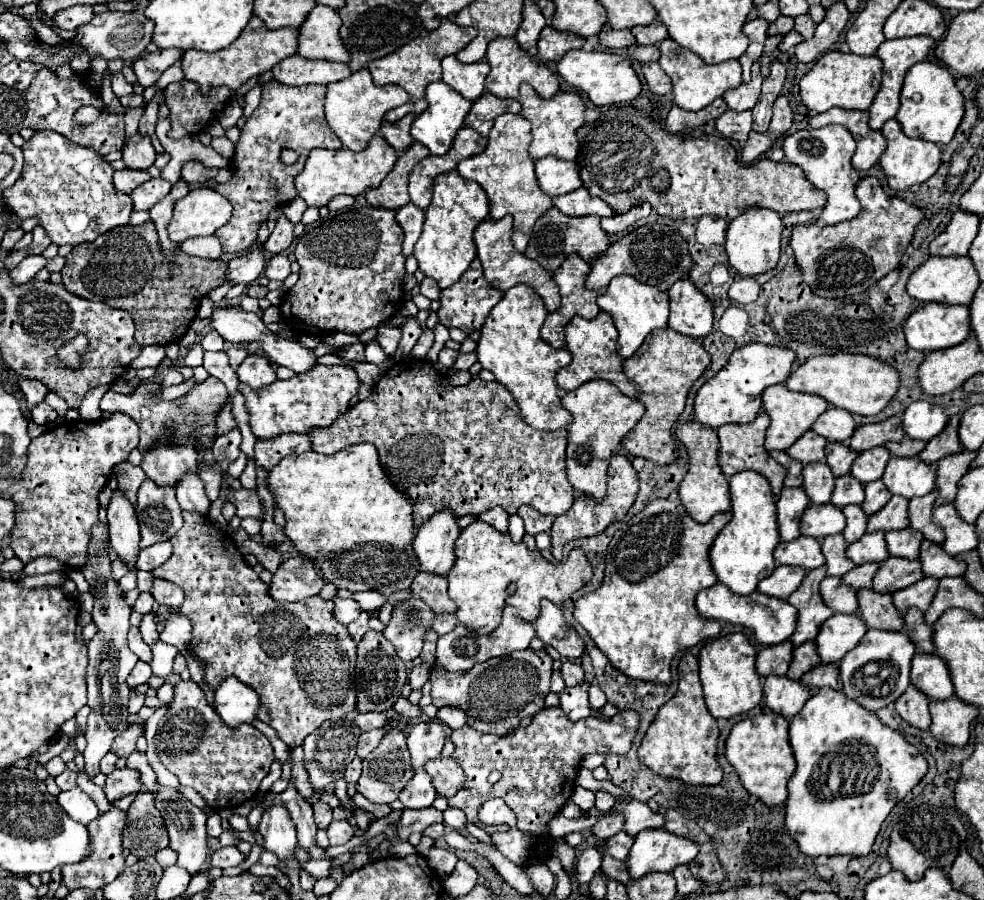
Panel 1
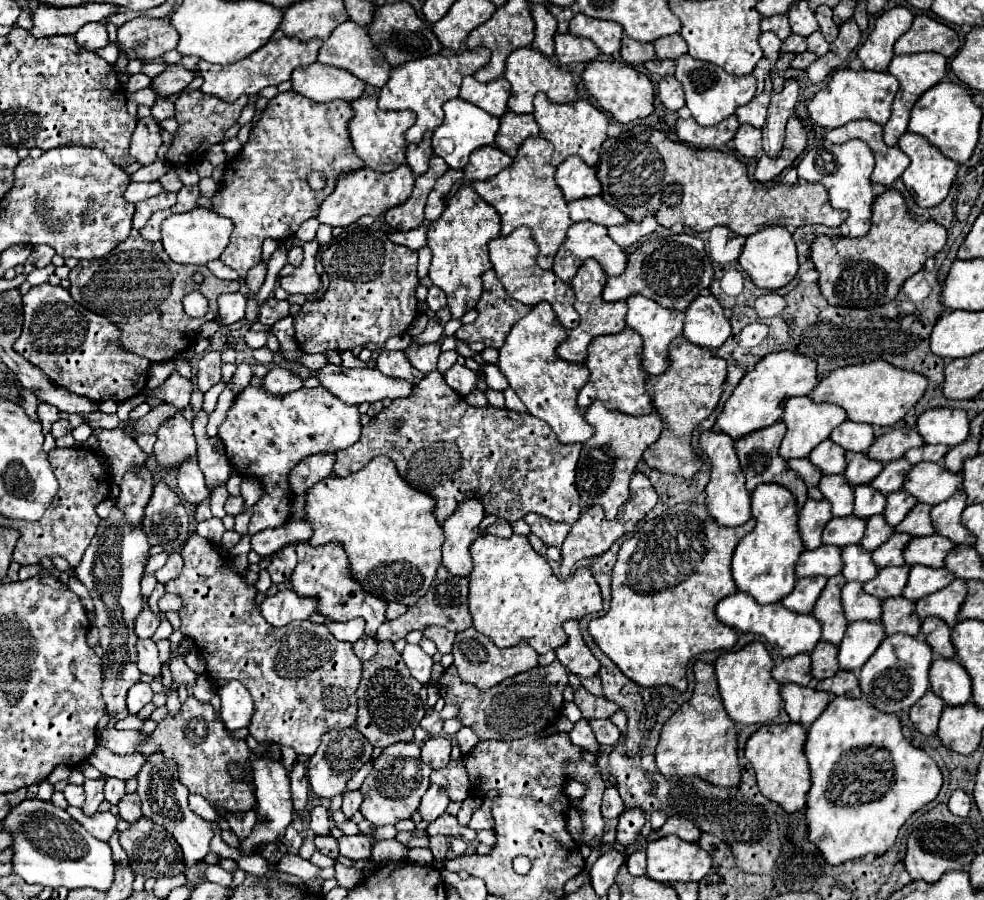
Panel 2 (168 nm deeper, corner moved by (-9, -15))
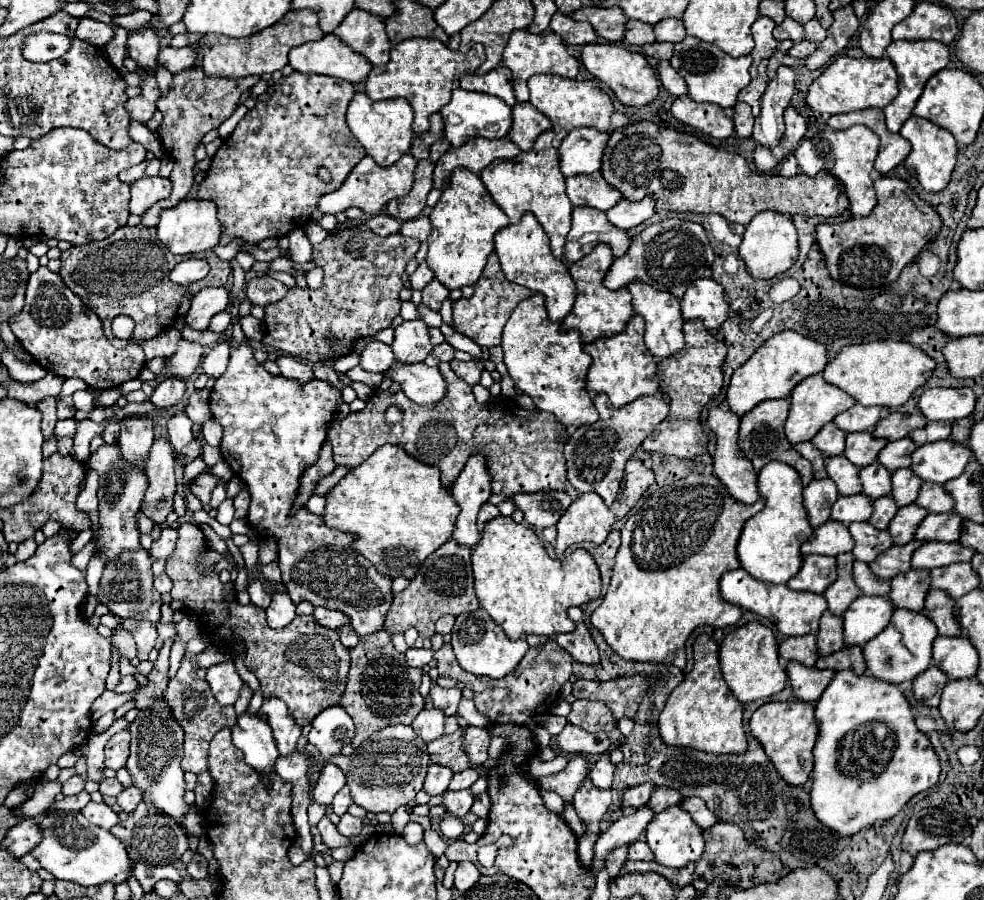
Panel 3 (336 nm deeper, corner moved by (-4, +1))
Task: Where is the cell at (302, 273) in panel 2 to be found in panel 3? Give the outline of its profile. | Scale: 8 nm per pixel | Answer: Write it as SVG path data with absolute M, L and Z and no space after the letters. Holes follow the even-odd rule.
M276 258L272 264L270 264L270 270L272 272L286 272L286 274L298 274L298 270L292 266L292 260L290 258Z

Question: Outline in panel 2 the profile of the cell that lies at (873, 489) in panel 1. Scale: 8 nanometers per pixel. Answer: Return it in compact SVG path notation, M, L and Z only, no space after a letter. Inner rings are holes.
M899 490L899 492L891 492L887 496L887 508L883 512L887 524L897 526L907 514L909 510L917 504L917 498L911 496L907 490Z

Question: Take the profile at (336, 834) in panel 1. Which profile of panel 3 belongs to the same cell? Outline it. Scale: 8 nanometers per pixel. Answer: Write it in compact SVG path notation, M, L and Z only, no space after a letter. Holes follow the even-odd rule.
M348 812L340 818L340 822L336 824L336 828L338 828L338 832L342 834L342 836L350 836L350 838L354 838L354 836L358 836L360 834L360 830L362 830L362 820L360 818L354 818L354 816L350 816Z

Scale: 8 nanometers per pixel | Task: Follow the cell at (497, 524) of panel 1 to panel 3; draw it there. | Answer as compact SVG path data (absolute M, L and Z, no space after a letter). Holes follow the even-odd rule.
M486 502L486 504L480 508L480 514L478 514L478 526L484 524L484 522L488 522L488 520L492 520L492 518L496 518L496 516L500 516L498 508L492 506L490 502Z

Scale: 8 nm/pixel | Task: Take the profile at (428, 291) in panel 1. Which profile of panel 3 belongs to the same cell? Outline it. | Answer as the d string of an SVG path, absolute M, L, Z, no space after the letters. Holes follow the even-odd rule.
M422 262L422 264L418 266L418 270L410 276L410 284L412 284L414 290L422 290L422 288L428 286L432 280L434 280L434 272L426 266L426 262Z

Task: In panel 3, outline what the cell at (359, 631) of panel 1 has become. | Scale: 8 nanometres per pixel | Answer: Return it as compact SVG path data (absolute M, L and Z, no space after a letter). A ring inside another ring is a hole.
M346 624L338 630L340 634L340 642L346 646L346 648L354 648L356 644L360 644L360 636L356 636L356 632L352 632L352 626Z

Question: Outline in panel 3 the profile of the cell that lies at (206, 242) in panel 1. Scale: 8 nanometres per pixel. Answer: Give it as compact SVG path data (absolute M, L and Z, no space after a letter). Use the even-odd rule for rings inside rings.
M236 242L234 244L228 244L228 246L214 246L212 248L212 252L216 256L220 256L222 260L226 260L226 262L230 262L230 260L236 258L236 250L238 250L238 244Z

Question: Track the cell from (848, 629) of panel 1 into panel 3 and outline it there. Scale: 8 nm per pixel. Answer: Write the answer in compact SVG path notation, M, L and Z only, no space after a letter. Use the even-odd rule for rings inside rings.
M858 596L844 612L844 642L862 646L878 636L890 622L894 608L886 598Z

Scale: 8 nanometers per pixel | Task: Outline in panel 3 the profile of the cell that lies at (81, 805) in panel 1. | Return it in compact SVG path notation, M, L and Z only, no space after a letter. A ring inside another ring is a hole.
M88 802L88 806L84 806L82 814L84 814L92 824L96 824L96 826L100 826L100 828L104 828L104 830L110 830L110 828L118 822L118 814L116 814L110 806L106 806L104 802L100 802L100 804Z

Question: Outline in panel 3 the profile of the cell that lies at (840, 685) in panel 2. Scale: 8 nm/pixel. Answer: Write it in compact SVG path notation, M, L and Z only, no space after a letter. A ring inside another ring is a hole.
M846 646L840 652L832 654L832 656L820 656L816 660L816 668L818 670L856 670L856 674L864 674L866 666L864 666L864 656L862 656L862 648L860 646Z

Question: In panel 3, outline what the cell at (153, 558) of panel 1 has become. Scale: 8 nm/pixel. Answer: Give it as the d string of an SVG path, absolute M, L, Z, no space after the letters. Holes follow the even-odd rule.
M164 528L162 530L162 534L160 534L160 538L152 544L152 548L150 548L150 554L152 554L152 558L154 560L158 560L158 558L162 558L162 560L168 560L170 556L172 556L172 552L174 552L174 548L176 548L176 528Z

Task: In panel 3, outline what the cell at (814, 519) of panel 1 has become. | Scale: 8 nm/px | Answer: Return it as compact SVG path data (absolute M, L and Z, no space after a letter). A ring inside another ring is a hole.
M854 494L854 496L840 496L832 506L830 518L842 524L850 524L868 520L870 514L872 514L872 500L868 500L868 496L864 494Z

